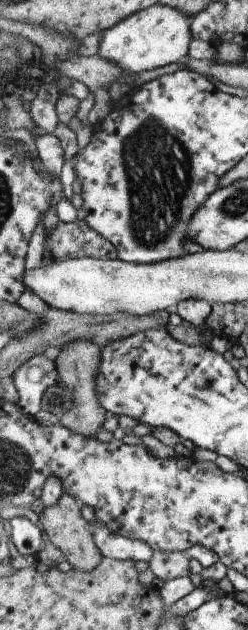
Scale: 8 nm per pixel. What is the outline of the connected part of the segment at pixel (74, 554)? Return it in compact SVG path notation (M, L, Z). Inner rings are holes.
M66 492L55 506L45 507L39 521L47 541L52 542L62 551L64 559L70 563L72 569L79 572L91 572L102 563L105 556L95 542L93 525L82 517L80 506L80 501Z

